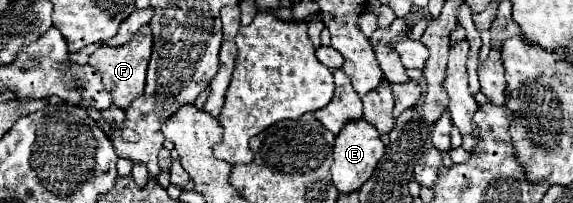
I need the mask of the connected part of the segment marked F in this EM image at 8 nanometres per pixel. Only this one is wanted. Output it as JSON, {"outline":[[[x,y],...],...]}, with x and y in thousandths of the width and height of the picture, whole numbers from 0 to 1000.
{"outline":[[[251,123],[251,133],[244,133],[244,153],[237,153],[230,202],[223,202],[209,232],[175,222],[157,271],[154,320],[168,330],[178,360],[178,409],[195,458],[199,517],[206,517],[209,537],[220,537],[230,507],[230,488],[237,488],[251,458],[251,399],[255,399],[262,261],[265,261],[265,153],[262,153],[262,123]]]}

